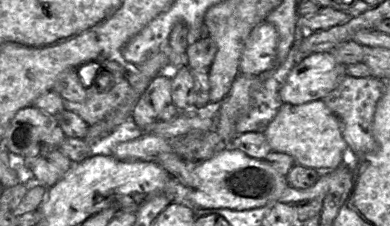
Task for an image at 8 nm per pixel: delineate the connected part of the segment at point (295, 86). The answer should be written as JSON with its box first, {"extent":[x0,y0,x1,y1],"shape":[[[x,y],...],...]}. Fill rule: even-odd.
{"extent":[280,52,346,105],"shape":[[[330,52],[304,57],[290,70],[280,86],[282,102],[301,105],[322,100],[346,75],[346,66],[337,62]]]}

